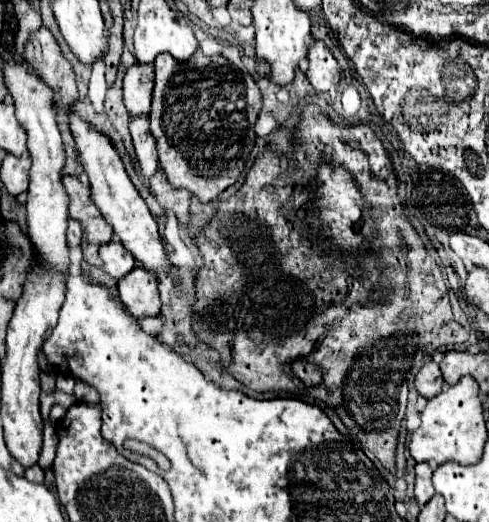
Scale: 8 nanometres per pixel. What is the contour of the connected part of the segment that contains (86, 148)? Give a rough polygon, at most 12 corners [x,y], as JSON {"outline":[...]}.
{"outline":[[70,111],[78,165],[122,245],[170,271],[158,225],[108,135]]}

